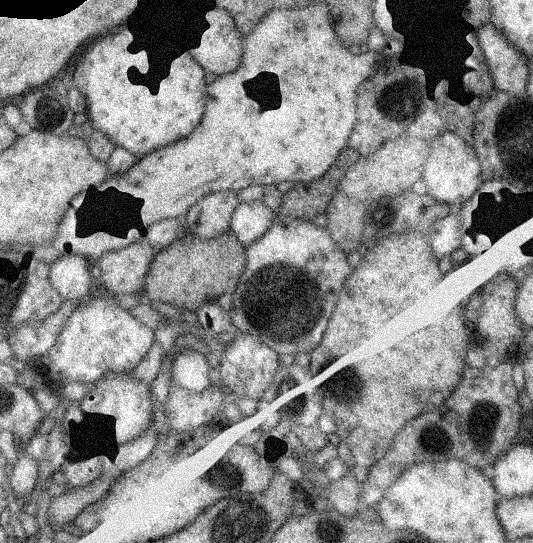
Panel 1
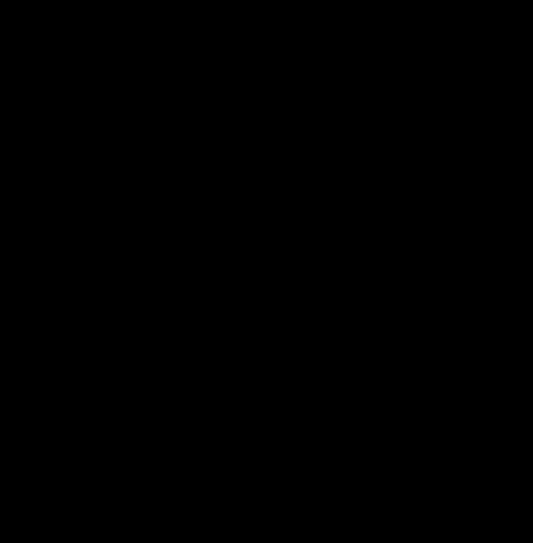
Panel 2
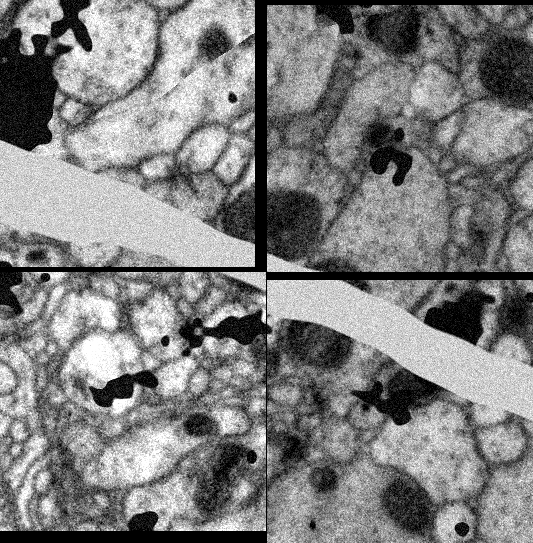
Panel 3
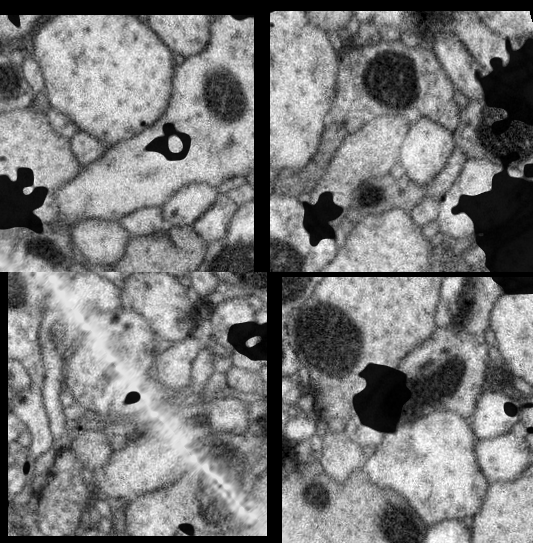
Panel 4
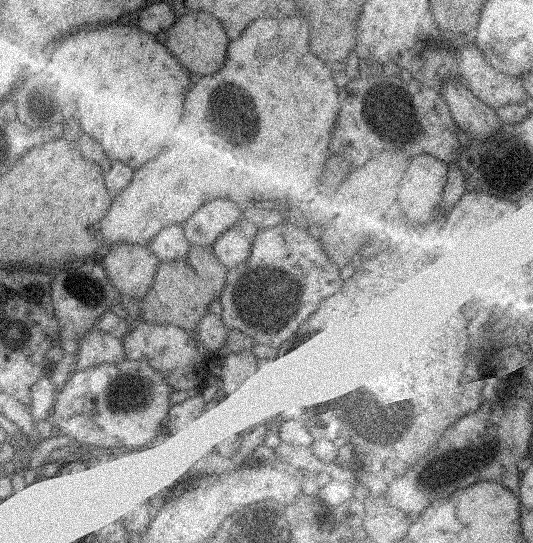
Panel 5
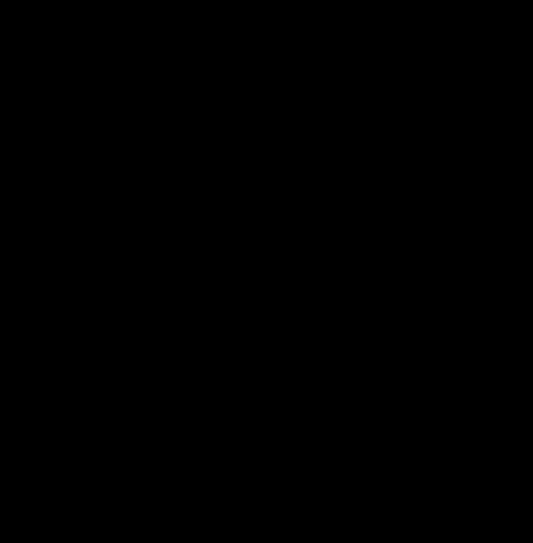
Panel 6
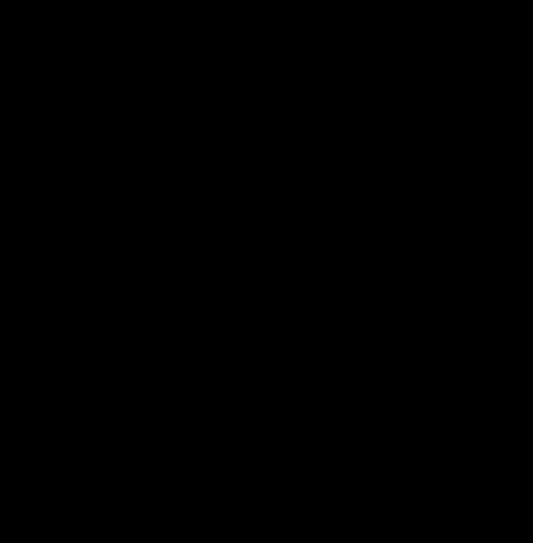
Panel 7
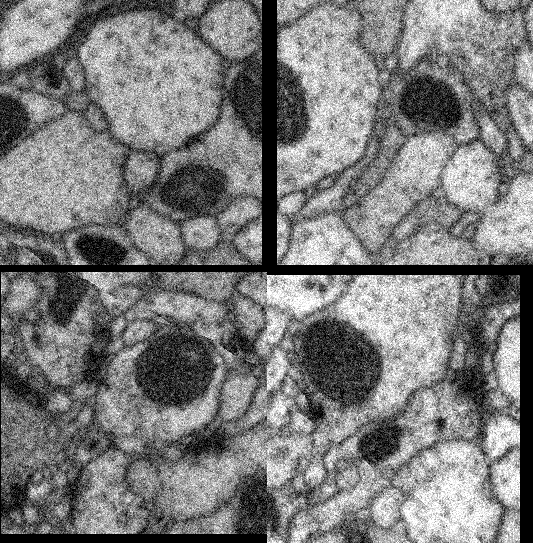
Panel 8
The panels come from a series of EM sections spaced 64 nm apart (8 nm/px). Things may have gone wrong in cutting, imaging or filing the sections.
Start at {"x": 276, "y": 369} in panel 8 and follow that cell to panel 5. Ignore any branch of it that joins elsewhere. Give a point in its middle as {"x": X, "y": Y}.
{"x": 293, "y": 432}

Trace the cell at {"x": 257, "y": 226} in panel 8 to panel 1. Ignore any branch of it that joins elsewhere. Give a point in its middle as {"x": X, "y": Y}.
{"x": 250, "y": 220}

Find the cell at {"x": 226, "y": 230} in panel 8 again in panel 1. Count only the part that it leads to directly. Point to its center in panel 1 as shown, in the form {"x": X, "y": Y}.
{"x": 210, "y": 217}

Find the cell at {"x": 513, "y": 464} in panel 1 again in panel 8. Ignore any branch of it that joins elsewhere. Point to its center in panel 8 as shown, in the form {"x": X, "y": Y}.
{"x": 502, "y": 433}

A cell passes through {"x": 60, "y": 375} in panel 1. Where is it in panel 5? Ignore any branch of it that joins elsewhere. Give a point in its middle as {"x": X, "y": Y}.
{"x": 96, "y": 348}

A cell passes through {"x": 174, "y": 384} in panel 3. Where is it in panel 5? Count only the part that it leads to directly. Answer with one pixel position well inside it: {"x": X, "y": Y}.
{"x": 184, "y": 418}

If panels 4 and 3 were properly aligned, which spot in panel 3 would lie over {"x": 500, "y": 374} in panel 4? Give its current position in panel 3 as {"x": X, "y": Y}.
{"x": 516, "y": 313}

